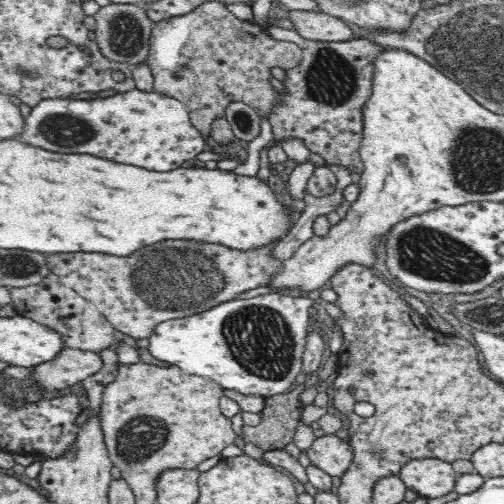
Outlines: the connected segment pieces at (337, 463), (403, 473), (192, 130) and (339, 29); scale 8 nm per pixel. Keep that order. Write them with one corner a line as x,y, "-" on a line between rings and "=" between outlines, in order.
324,434
316,437
307,449
309,460
318,468
330,474
330,477
342,477
349,470
353,460
351,443
337,435
=
439,458
408,460
400,466
398,476
408,490
432,499
453,494
457,482
457,472
451,463
=
134,88
128,92
118,92
113,96
96,99
53,98
41,100
31,108
25,118
24,130
16,140
50,152
90,154
98,158
110,158
112,162
142,166
148,170
164,173
180,168
183,162
195,159
198,154
204,152
206,140
200,130
192,124
189,116
184,102
155,90
144,92
=
290,9
288,20
294,25
292,30
308,41
345,42
354,36
345,21
318,11

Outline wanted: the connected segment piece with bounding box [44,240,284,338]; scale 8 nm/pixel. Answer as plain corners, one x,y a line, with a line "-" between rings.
166,240
160,246
150,246
150,250
138,250
138,254
130,256
112,256
102,253
46,253
46,265
59,281
68,289
76,291
82,298
90,301
106,320
123,334
130,334
132,338
148,338
154,326
172,318
184,318
210,310
223,302
236,299
238,294
271,285
274,276
283,269
284,260
273,254
279,240
272,240
260,248
238,250
218,244
198,242
184,242
184,240

